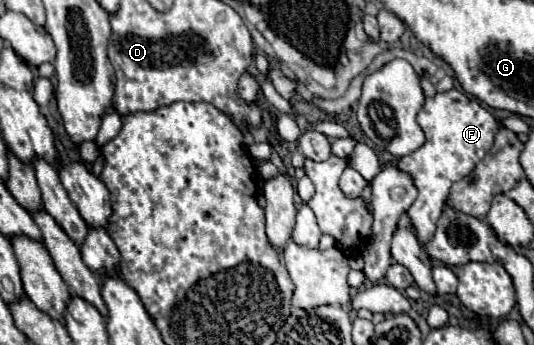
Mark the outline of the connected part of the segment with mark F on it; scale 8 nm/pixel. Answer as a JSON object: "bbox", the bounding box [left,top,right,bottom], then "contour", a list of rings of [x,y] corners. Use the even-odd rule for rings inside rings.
{"bbox":[399,89,499,245],"contour":[[[459,89],[437,93],[435,97],[425,97],[425,103],[417,113],[417,123],[425,133],[425,143],[411,155],[401,157],[399,165],[401,169],[409,169],[409,173],[413,173],[419,191],[417,201],[409,207],[407,215],[411,217],[417,229],[419,243],[423,245],[425,241],[429,241],[429,237],[433,237],[437,217],[447,205],[451,185],[467,177],[473,167],[487,155],[499,123],[487,109],[479,105],[479,101],[473,101]]]}

